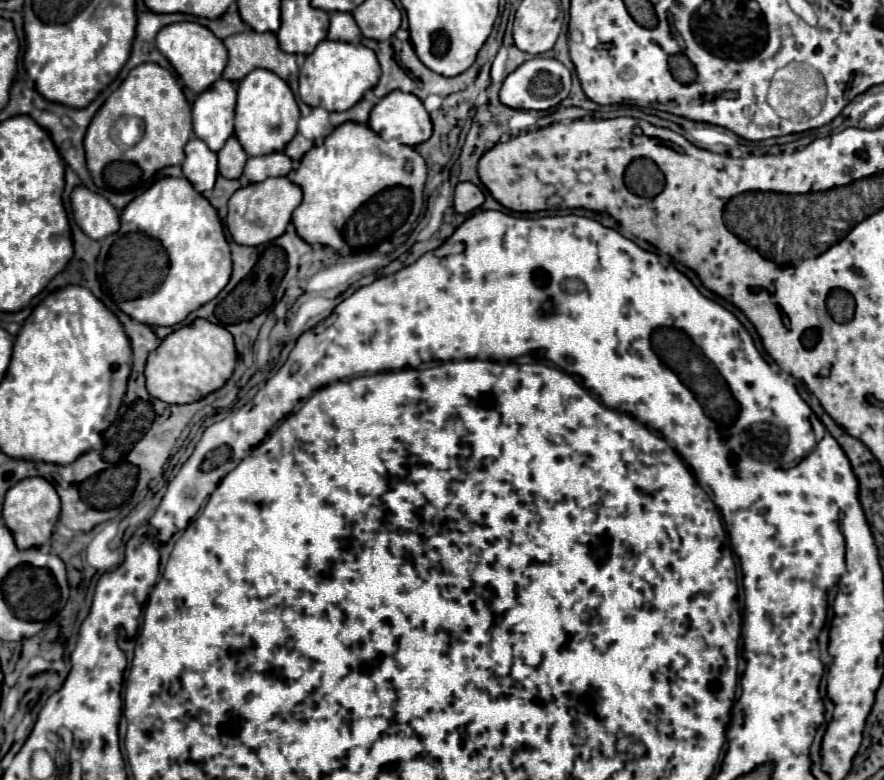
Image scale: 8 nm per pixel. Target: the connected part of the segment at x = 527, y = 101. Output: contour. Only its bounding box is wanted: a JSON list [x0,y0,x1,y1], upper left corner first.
[500,57,572,111]

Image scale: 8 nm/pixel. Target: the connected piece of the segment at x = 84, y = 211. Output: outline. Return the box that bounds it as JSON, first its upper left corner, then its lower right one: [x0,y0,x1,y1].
[70,185,120,241]

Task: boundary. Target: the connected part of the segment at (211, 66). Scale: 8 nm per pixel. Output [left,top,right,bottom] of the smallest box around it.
[156,21,228,93]

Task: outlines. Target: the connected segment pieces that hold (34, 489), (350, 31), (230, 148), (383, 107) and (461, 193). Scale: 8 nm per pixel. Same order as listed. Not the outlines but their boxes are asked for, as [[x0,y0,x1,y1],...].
[[4,477,60,549],[328,13,360,43],[218,137,248,179],[368,91,432,145],[454,183,484,213]]

